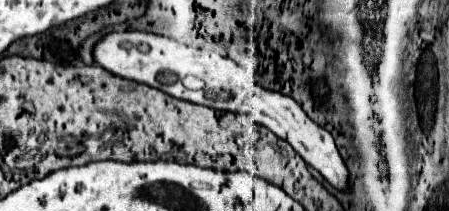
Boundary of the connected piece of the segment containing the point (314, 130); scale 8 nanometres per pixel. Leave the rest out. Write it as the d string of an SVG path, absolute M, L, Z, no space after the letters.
M116 31L106 35L96 45L94 59L98 65L102 65L104 69L108 69L118 77L146 83L176 99L232 113L248 113L258 125L268 127L280 139L288 141L296 149L296 153L310 167L314 167L334 189L338 191L348 189L348 169L334 145L332 135L320 125L316 125L292 97L282 95L278 91L262 89L256 83L254 71L242 69L232 59L220 55L212 57L212 51L202 49L196 51L192 47L182 47L170 37L142 31L124 31L124 33Z

